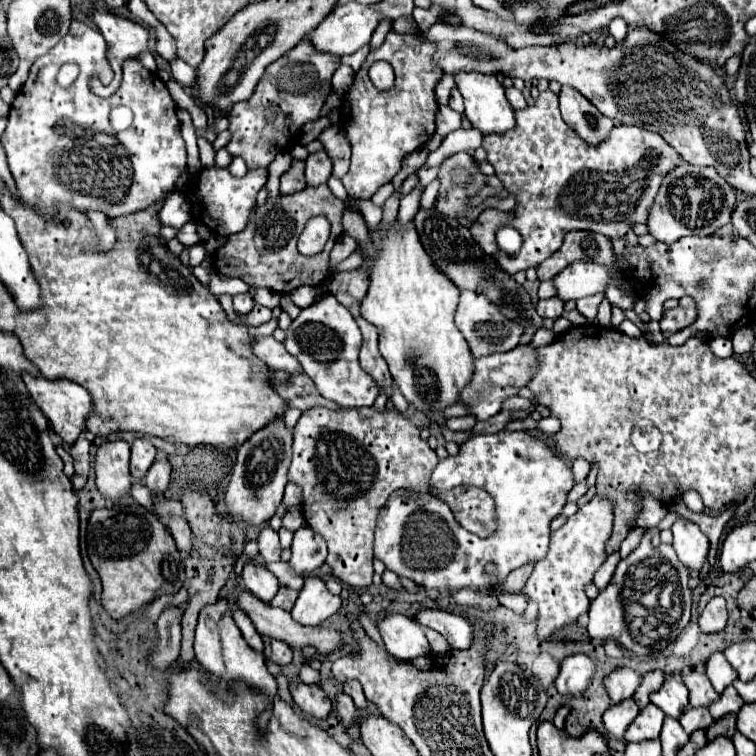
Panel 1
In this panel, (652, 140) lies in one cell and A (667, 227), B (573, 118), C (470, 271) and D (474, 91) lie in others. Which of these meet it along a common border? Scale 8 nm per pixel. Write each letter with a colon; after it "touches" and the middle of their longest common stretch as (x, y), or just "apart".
A: touches (659, 188)
B: touches (576, 133)
C: touches (501, 266)
D: touches (507, 130)

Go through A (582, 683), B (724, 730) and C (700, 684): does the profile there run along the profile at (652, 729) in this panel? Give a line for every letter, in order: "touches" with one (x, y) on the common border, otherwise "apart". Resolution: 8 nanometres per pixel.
A: apart
B: apart
C: apart

